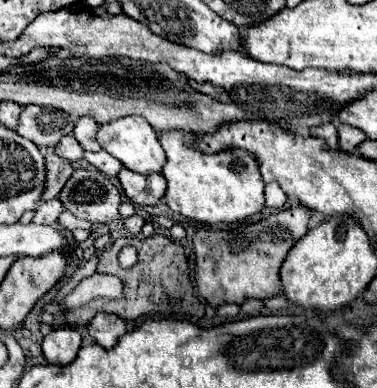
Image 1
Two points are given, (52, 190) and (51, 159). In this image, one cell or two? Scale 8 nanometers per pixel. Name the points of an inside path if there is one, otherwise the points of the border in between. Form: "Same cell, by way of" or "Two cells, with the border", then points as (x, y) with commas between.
Same cell, by way of (54, 173)

